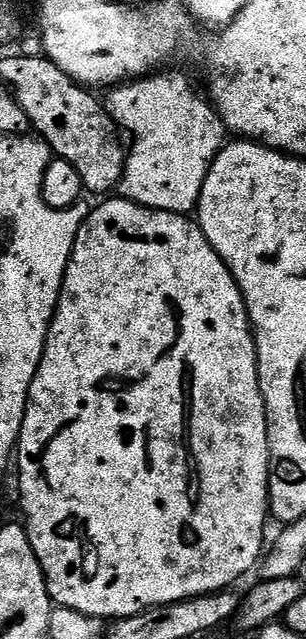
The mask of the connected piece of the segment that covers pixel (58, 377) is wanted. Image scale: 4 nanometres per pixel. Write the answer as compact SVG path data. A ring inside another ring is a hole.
M121 196L102 200L98 207L82 219L82 227L76 236L76 244L72 248L72 256L68 260L66 275L62 281L62 291L58 297L58 307L54 309L54 318L50 321L50 331L46 337L46 347L38 365L36 376L30 385L30 397L26 400L26 411L22 427L18 433L16 447L16 466L18 462L18 498L22 501L21 521L26 527L26 536L36 552L36 560L40 560L42 574L46 578L46 587L50 593L50 601L55 607L80 612L89 618L99 620L117 620L131 618L154 606L167 606L173 602L186 602L189 598L198 598L201 594L216 594L233 587L237 578L242 578L250 569L259 565L264 554L262 546L262 529L268 519L268 503L270 500L270 453L268 452L268 434L266 428L266 409L258 384L258 357L254 347L254 332L250 325L250 317L246 315L246 305L242 299L240 288L230 274L224 260L212 248L210 241L198 226L185 214L173 214L163 210L149 210L143 206L129 202Z

